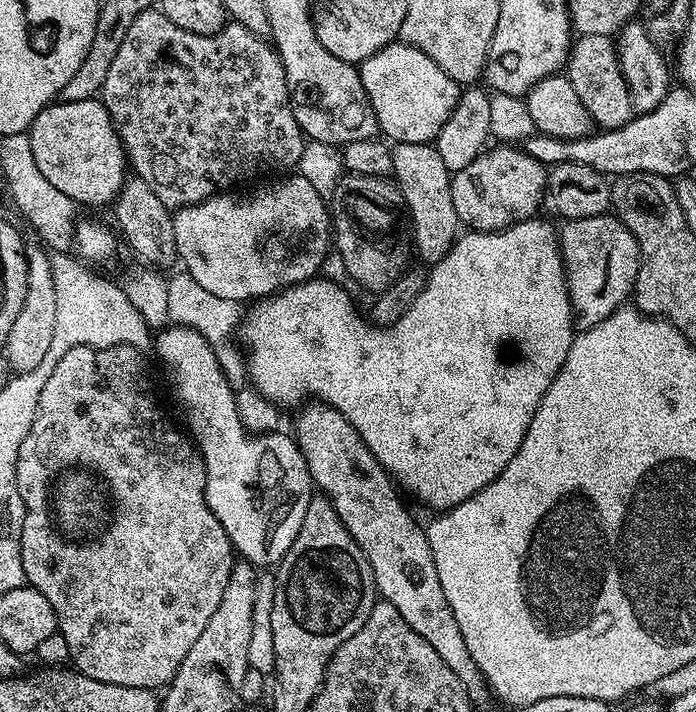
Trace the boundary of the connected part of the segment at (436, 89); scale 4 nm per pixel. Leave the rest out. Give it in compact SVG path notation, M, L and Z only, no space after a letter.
M403 42L387 44L358 65L360 81L376 115L376 127L396 144L432 144L446 125L462 93L456 84L422 50Z

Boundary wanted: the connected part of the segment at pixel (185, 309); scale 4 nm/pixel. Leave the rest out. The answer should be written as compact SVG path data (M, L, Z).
M179 271L178 274L168 279L168 321L171 325L188 327L198 331L209 341L214 349L215 358L219 362L223 376L231 390L236 391L247 387L250 376L247 361L241 347L233 341L234 335L239 329L240 321L244 317L244 306L241 301L234 299L222 299L210 290L205 290L188 272Z

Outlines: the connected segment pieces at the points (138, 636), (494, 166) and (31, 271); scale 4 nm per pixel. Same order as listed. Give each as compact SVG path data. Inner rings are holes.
M80 345L66 350L66 354L58 358L54 374L50 374L50 378L46 378L46 386L42 386L42 396L36 403L36 417L26 438L22 438L22 446L18 446L16 481L18 494L22 494L24 503L20 539L24 578L31 587L44 595L50 606L54 606L56 627L62 638L66 638L66 646L70 646L68 658L71 667L83 676L89 676L98 682L110 682L114 686L164 690L171 684L174 674L178 674L182 658L190 654L190 646L194 646L194 642L198 642L202 635L202 630L206 630L206 622L210 622L214 610L218 610L218 602L222 602L222 590L226 590L226 582L232 573L234 549L226 530L222 530L222 522L214 518L206 502L206 470L203 458L193 441L184 432L180 433L160 413L160 408L152 397L152 388L148 385L144 357L143 351L130 345L114 345L112 348Z
M516 146L489 147L465 169L452 176L454 210L461 225L473 232L502 232L511 224L527 220L545 203L548 168Z
M29 243L24 249L24 257L28 263L26 298L22 302L22 310L18 310L18 318L14 318L14 324L10 326L10 334L2 346L2 352L8 359L13 373L34 370L34 366L42 363L42 358L46 355L53 337L55 321L54 274L49 253L39 243L36 244Z

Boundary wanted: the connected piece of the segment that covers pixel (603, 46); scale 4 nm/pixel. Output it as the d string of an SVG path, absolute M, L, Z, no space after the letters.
M602 34L581 35L568 53L566 75L570 86L574 86L574 91L578 93L578 98L582 98L582 106L586 106L592 115L592 123L597 129L626 126L626 122L632 120L634 113L630 106L630 90L626 90L626 80L622 78L613 37Z

